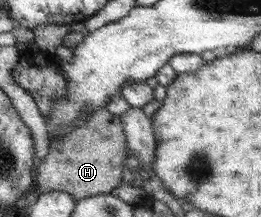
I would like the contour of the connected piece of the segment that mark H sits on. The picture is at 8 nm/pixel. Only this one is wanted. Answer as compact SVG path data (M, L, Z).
M101 107L85 124L57 137L57 142L50 144L50 154L34 170L35 190L37 194L67 192L77 201L100 194L111 194L123 183L121 174L125 170L127 149L129 150L128 138L121 117Z

